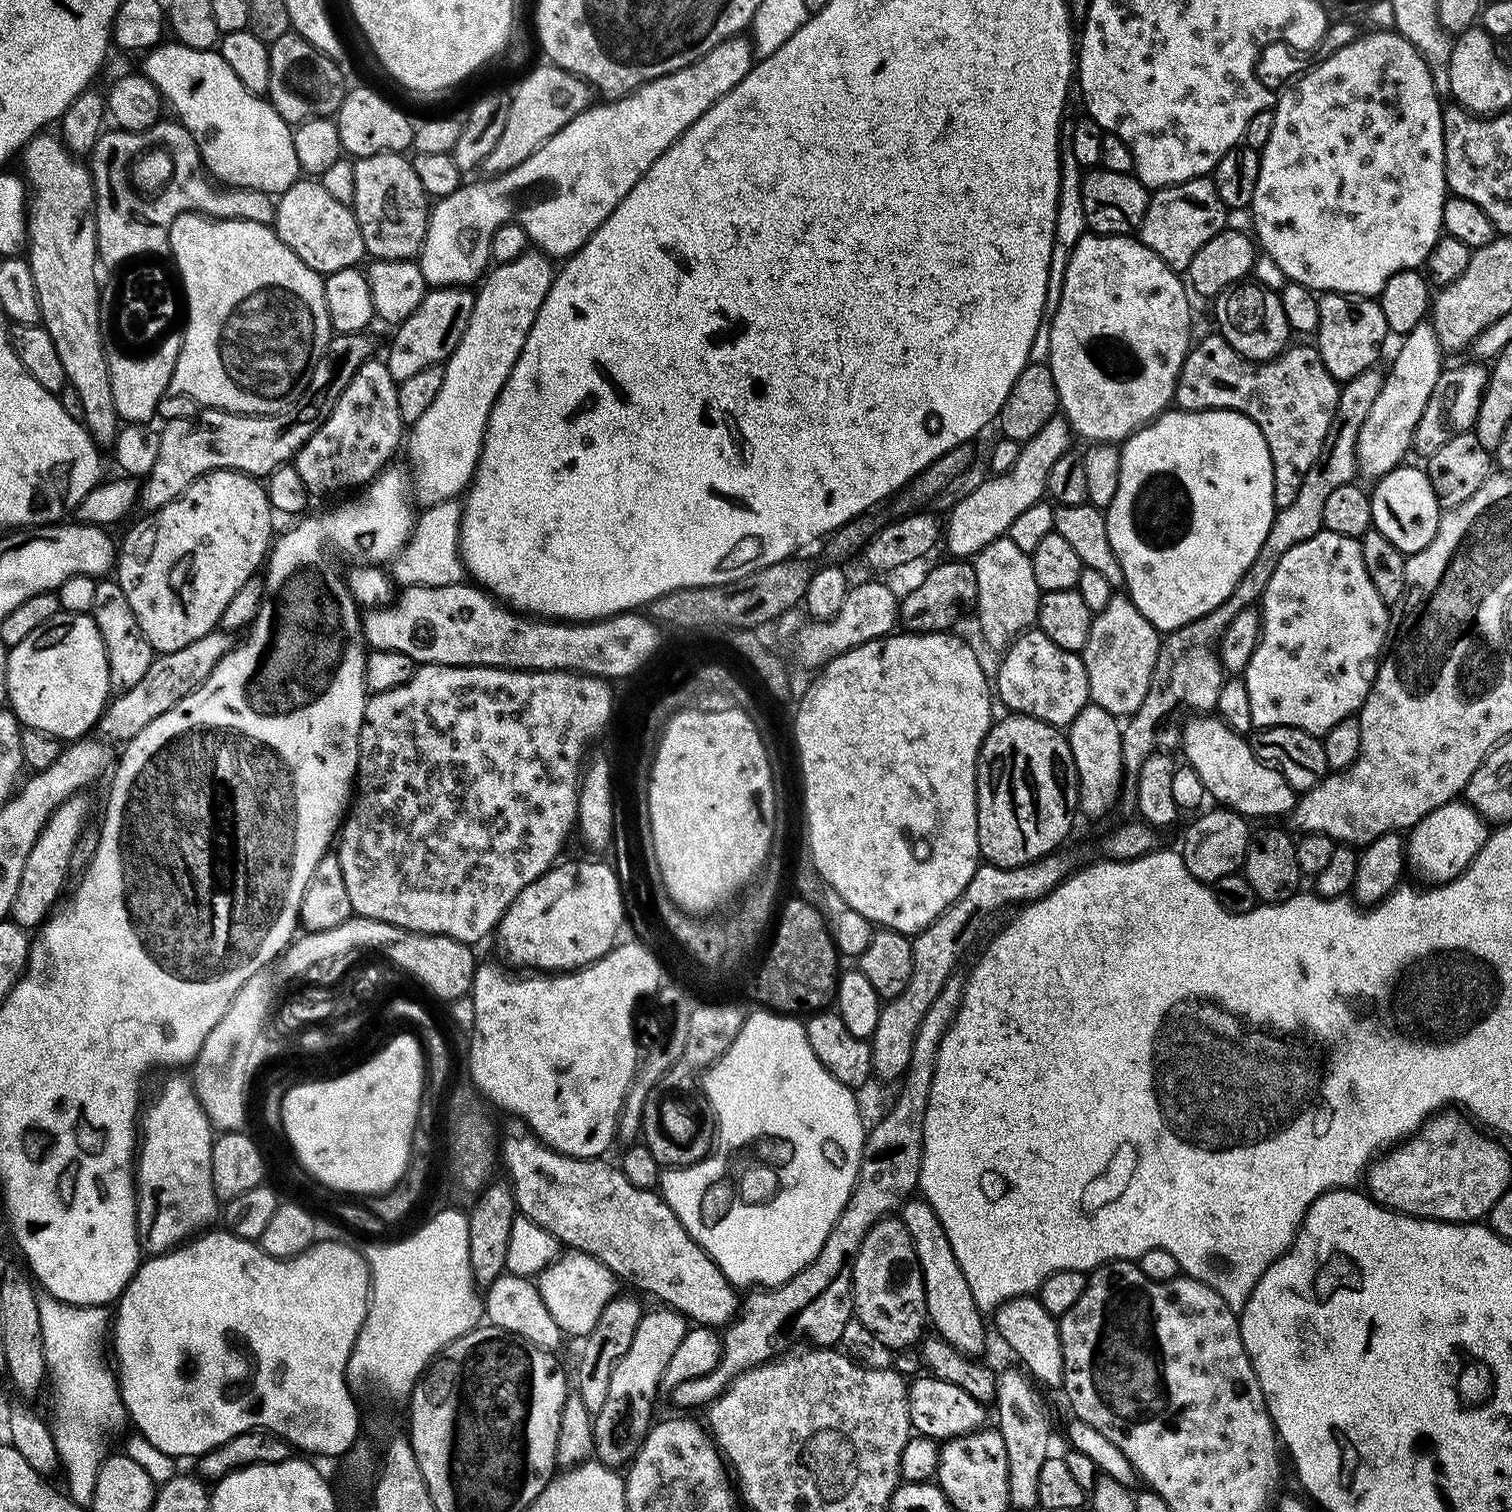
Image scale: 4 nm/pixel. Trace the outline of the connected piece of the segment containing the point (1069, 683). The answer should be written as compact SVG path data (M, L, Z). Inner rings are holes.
M1038 630L1026 631L1001 656L1004 657L996 676L994 672L994 692L1009 713L1033 716L1063 729L1089 704L1086 666L1081 657L1070 650L1062 650L1062 646L1050 642L1046 634Z

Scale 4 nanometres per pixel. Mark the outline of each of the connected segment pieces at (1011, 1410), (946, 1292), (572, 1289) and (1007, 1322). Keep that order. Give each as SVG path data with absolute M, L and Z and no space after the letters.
M1010 1368L997 1375L996 1416L1000 1419L998 1431L1002 1434L1002 1442L1006 1442L1006 1462L1008 1463L1008 1502L1015 1508L1036 1508L1040 1503L1038 1498L1038 1473L1042 1470L1042 1462L1050 1455L1048 1449L1048 1416L1044 1413L1044 1404L1033 1387L1035 1385L1021 1369Z
M909 1198L899 1209L898 1218L904 1223L910 1234L916 1257L922 1270L922 1282L926 1290L926 1310L928 1324L935 1335L940 1336L956 1351L971 1358L979 1357L988 1336L984 1333L984 1322L980 1307L974 1302L970 1286L966 1282L966 1274L962 1274L962 1266L954 1258L954 1246L950 1246L950 1238L946 1238L946 1230L942 1230L942 1222L938 1214L923 1198Z
M568 1250L557 1255L551 1264L544 1267L539 1273L538 1287L542 1294L542 1302L546 1304L546 1310L550 1310L550 1318L558 1322L561 1333L577 1338L588 1335L590 1330L598 1322L602 1310L618 1295L618 1278L598 1258L594 1258L585 1252Z
M1035 1295L1016 1296L1001 1304L994 1313L996 1332L1004 1339L1004 1344L1021 1360L1027 1375L1033 1381L1059 1389L1064 1383L1064 1363L1060 1345L1060 1325L1057 1317L1051 1316Z

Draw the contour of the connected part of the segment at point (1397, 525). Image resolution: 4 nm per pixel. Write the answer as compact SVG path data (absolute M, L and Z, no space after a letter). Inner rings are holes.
M1401 466L1390 470L1375 481L1376 489L1371 489L1372 528L1386 534L1394 546L1405 554L1420 552L1434 538L1438 530L1442 509L1430 486L1430 478L1423 467Z

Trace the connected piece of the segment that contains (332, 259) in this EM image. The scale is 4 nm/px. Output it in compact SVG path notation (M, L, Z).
M301 178L294 186L279 193L274 227L280 240L286 242L286 246L290 246L290 250L294 250L294 254L298 254L298 258L302 258L302 262L306 262L306 266L310 266L315 272L321 274L337 272L343 268L359 265L361 263L359 260L365 259L362 230L358 230L356 213L349 205L338 202L331 194L326 194L324 187L315 179Z

